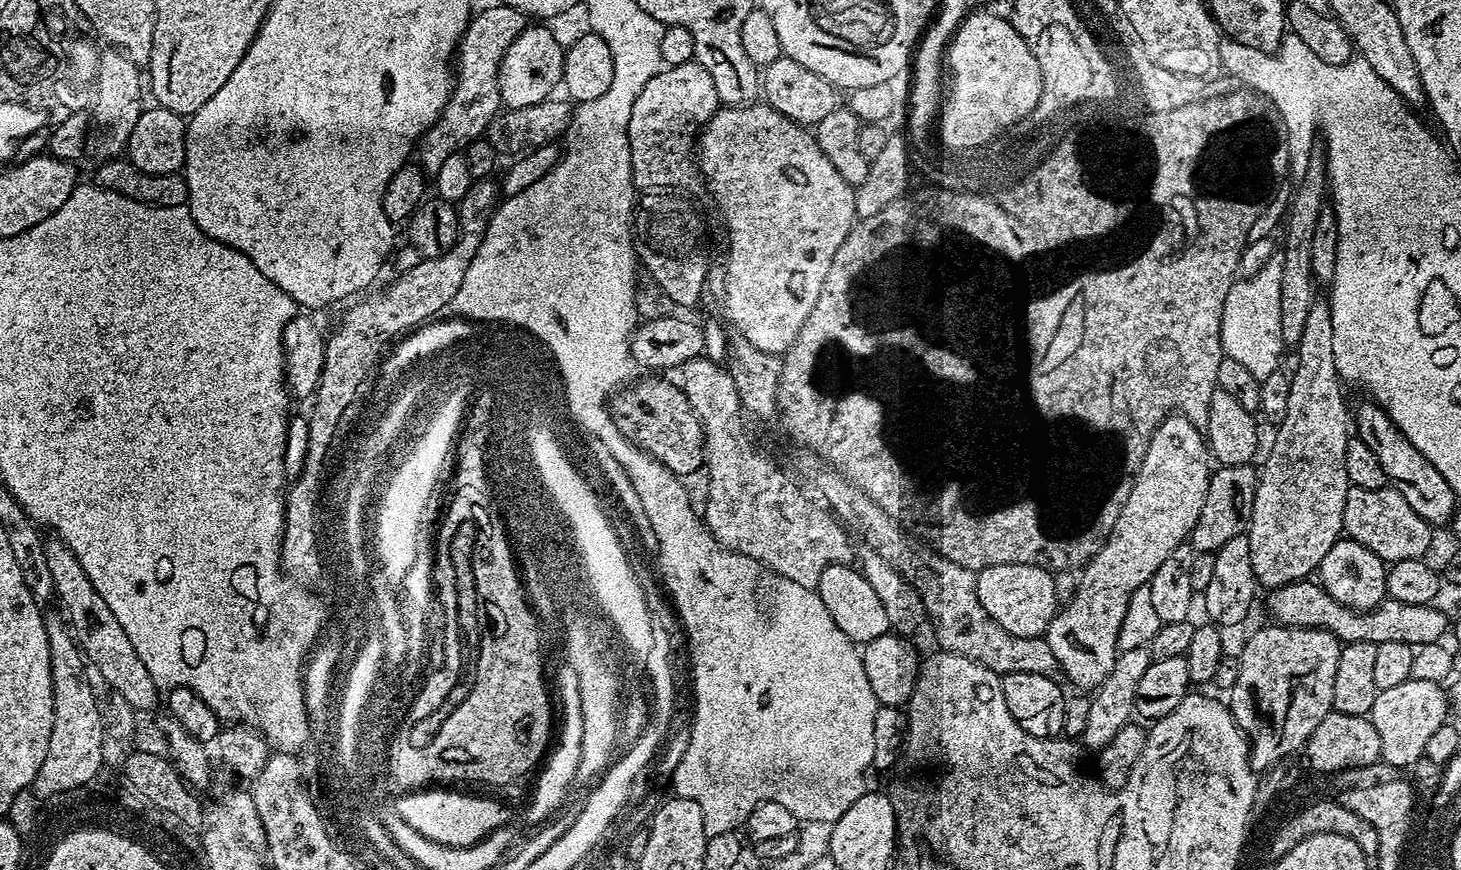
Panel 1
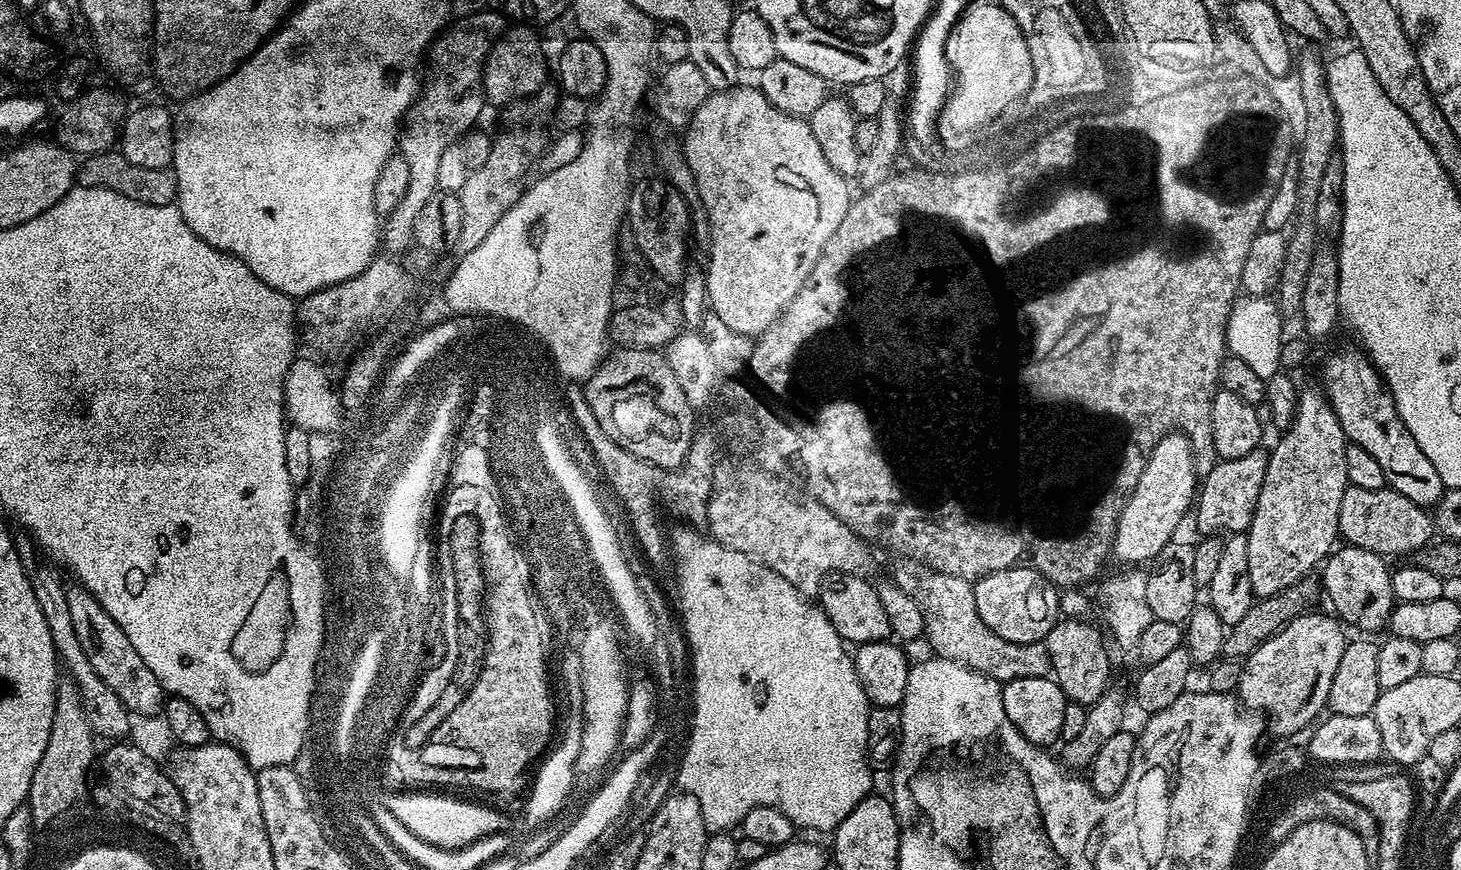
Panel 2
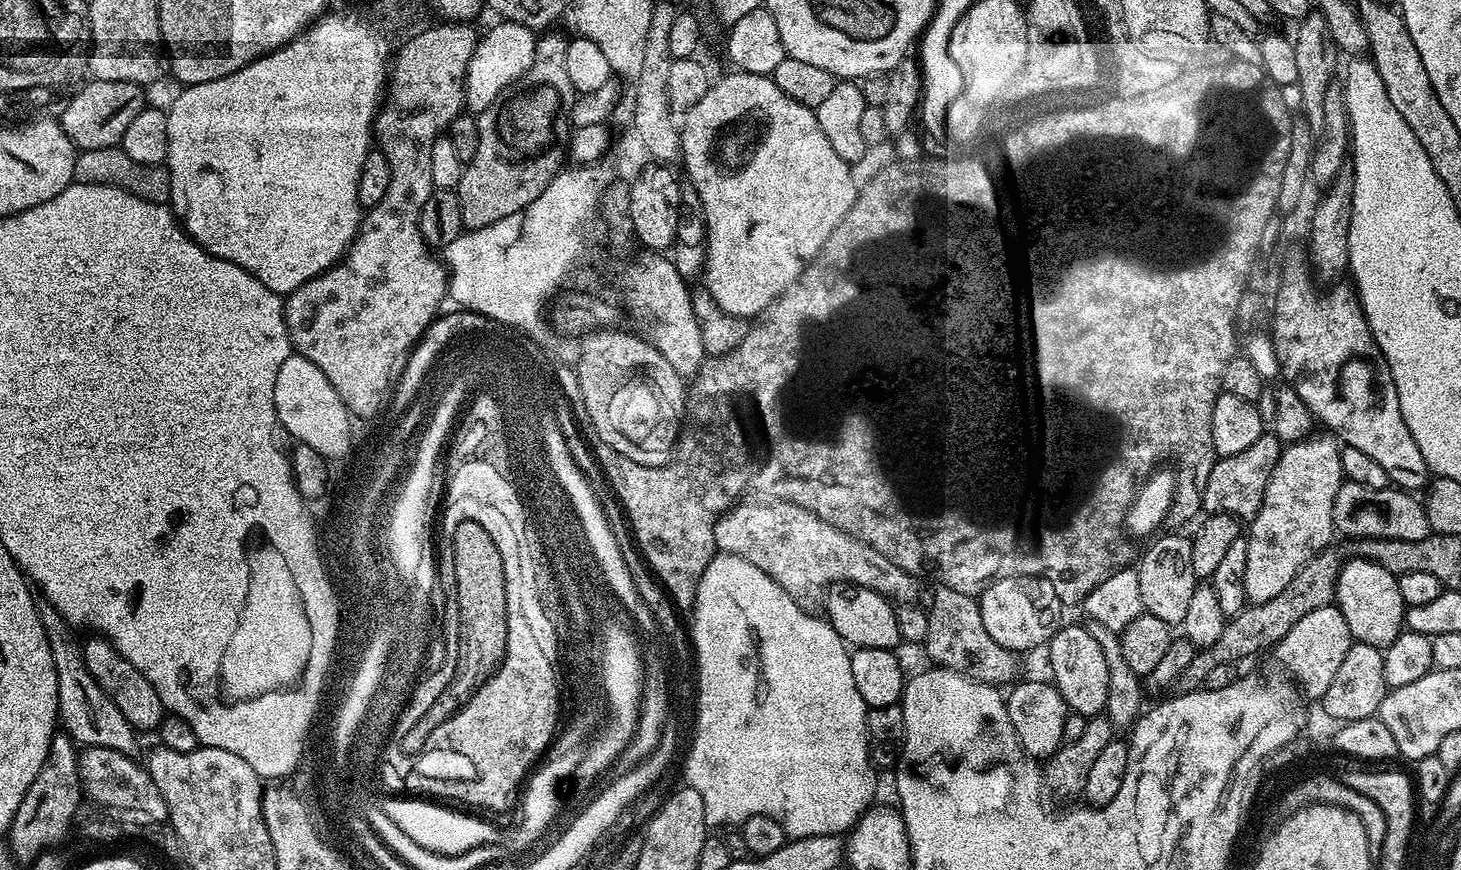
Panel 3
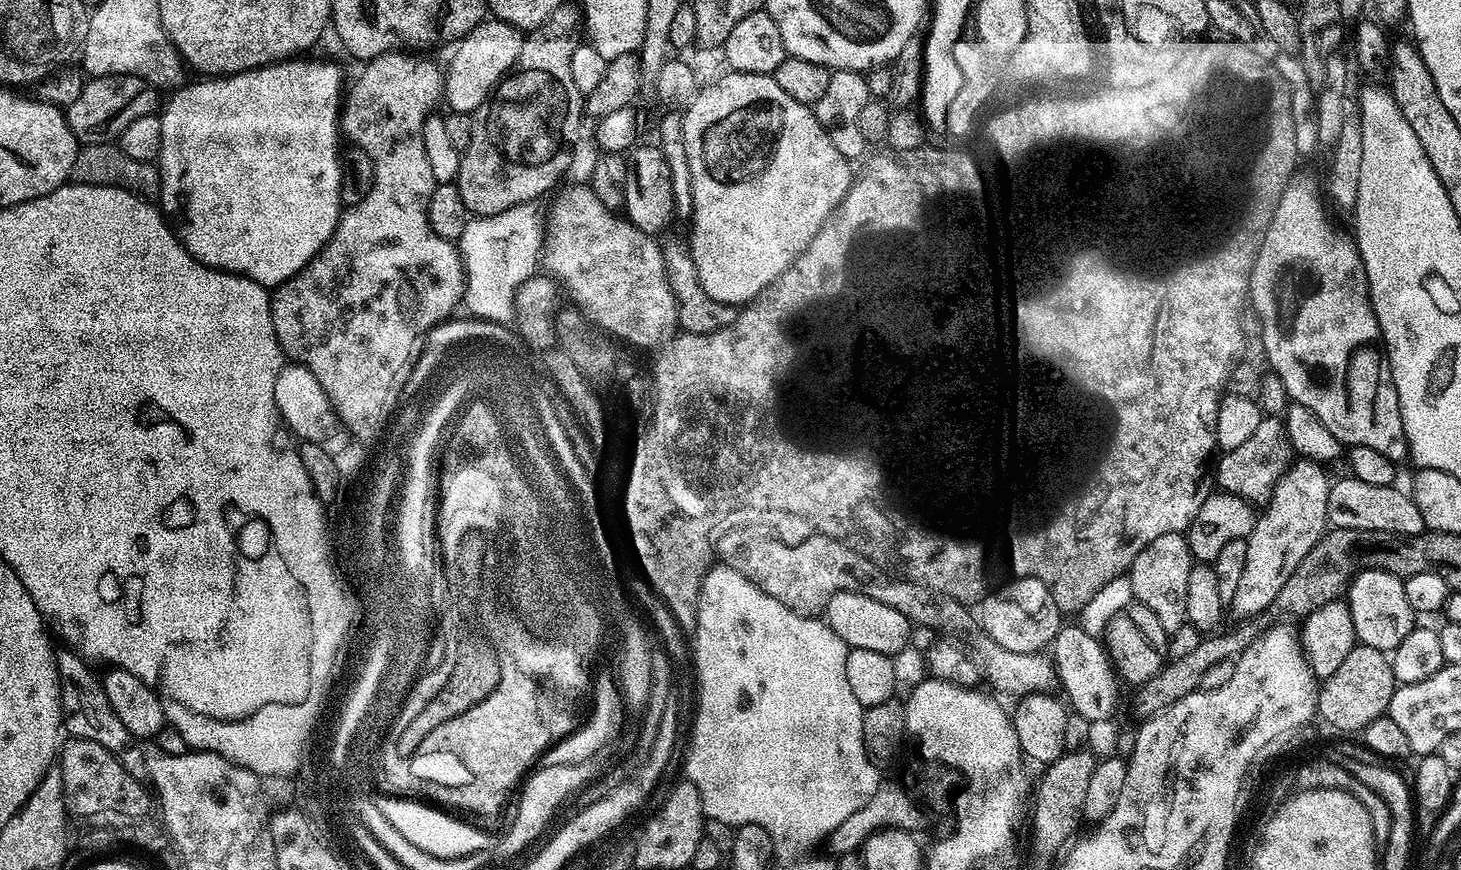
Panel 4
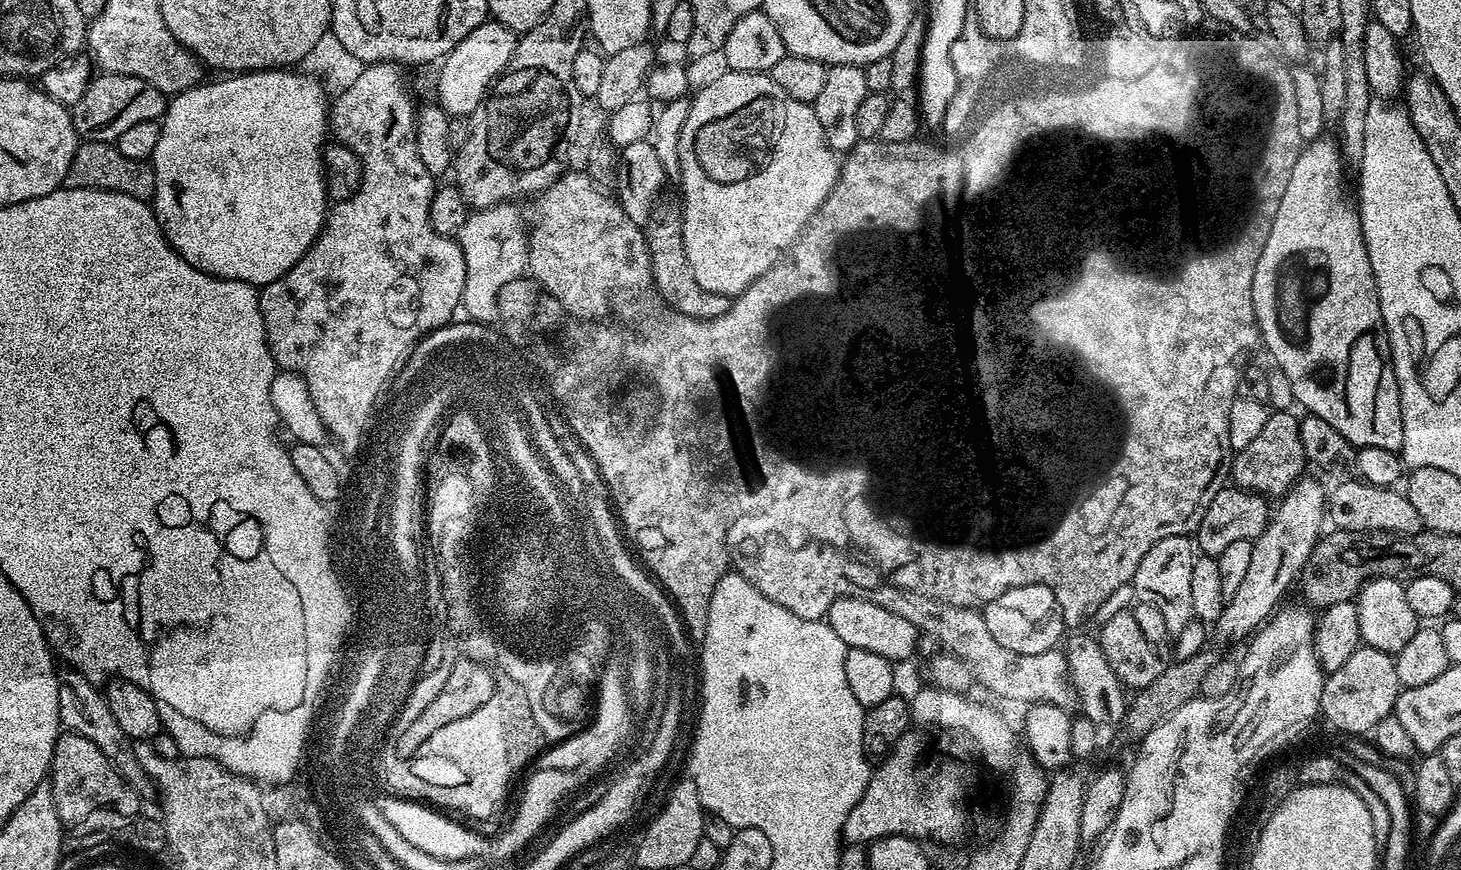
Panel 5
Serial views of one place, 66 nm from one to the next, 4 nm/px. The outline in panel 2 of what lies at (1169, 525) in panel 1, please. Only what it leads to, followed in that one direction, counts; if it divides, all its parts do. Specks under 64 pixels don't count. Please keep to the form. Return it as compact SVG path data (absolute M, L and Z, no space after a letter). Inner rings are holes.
M1169 432L1163 436L1144 461L1144 473L1138 478L1136 488L1131 496L1124 501L1124 509L1120 511L1120 517L1116 523L1116 536L1112 540L1113 557L1117 556L1124 566L1144 566L1155 558L1166 545L1173 543L1176 527L1184 520L1184 515L1189 515L1194 501L1198 495L1198 473L1196 462L1188 440L1181 432ZM1061 619L1052 627L1046 641L1048 657L1052 660L1051 675L1056 685L1063 690L1071 703L1085 706L1098 702L1098 698L1102 698L1110 688L1106 640L1104 636L1100 637L1099 630L1091 628L1090 624L1083 619Z

